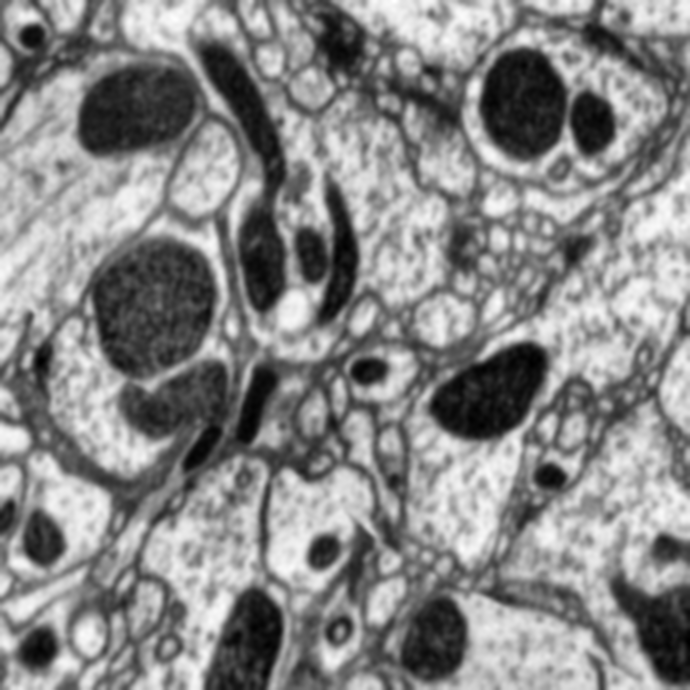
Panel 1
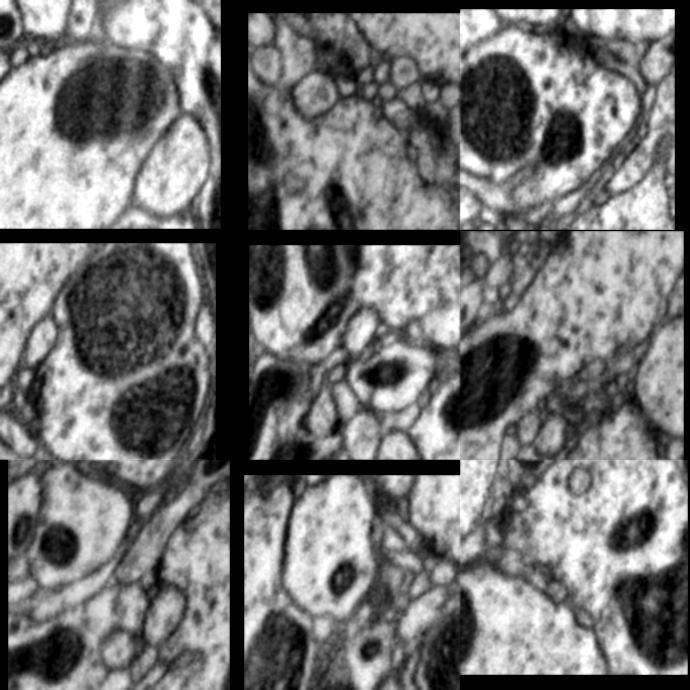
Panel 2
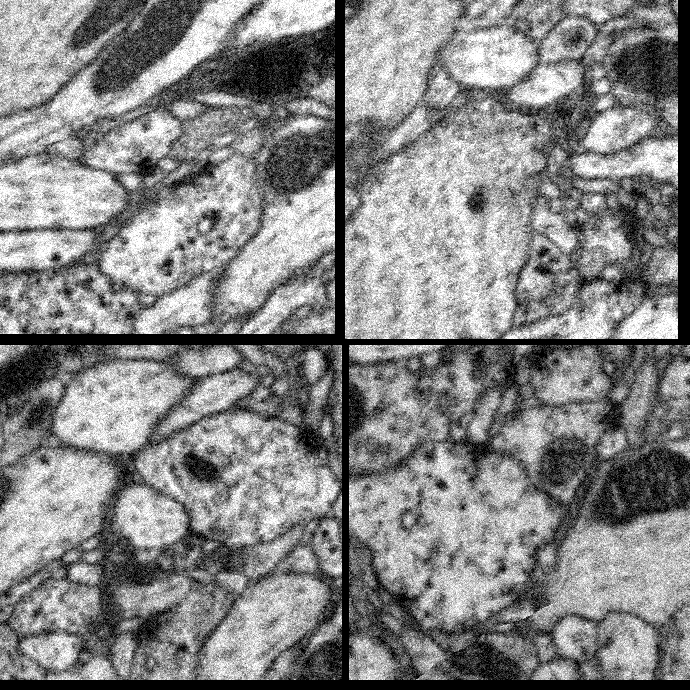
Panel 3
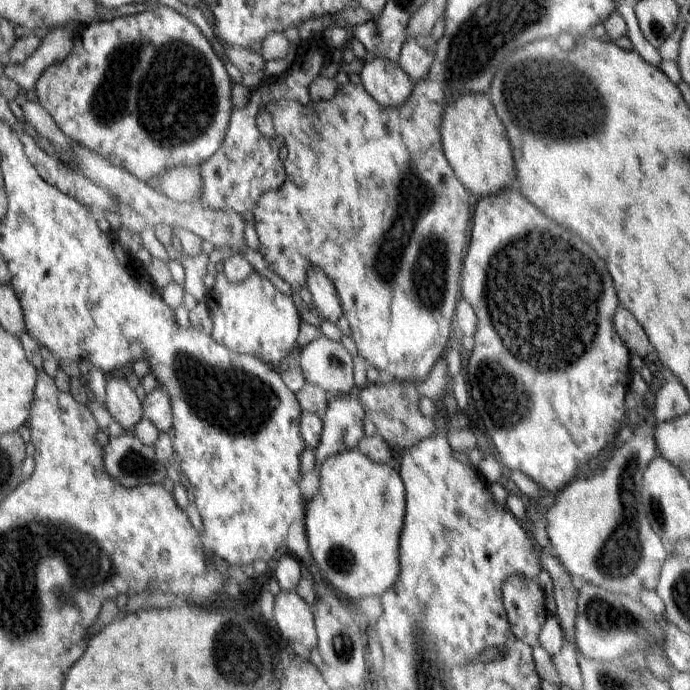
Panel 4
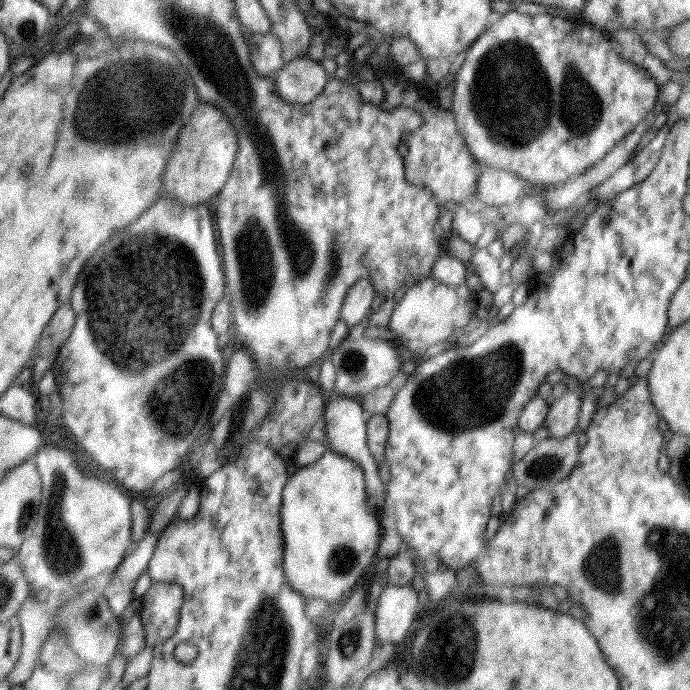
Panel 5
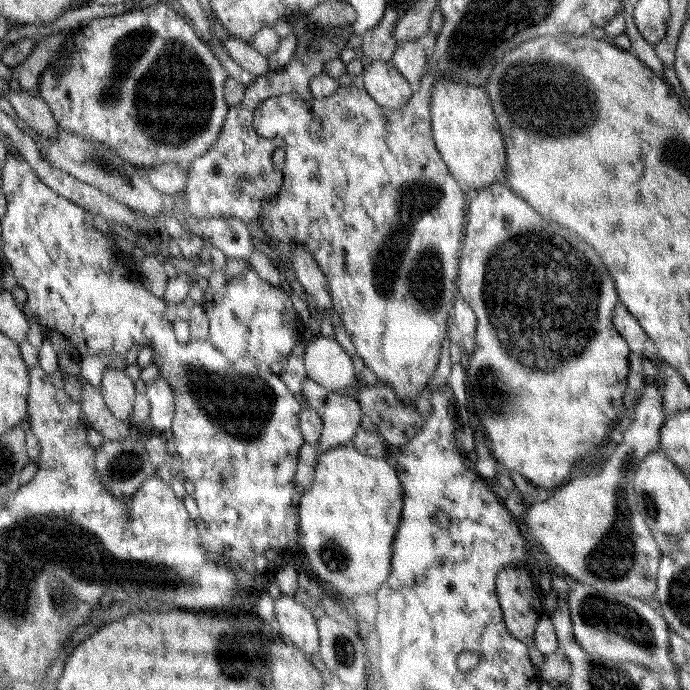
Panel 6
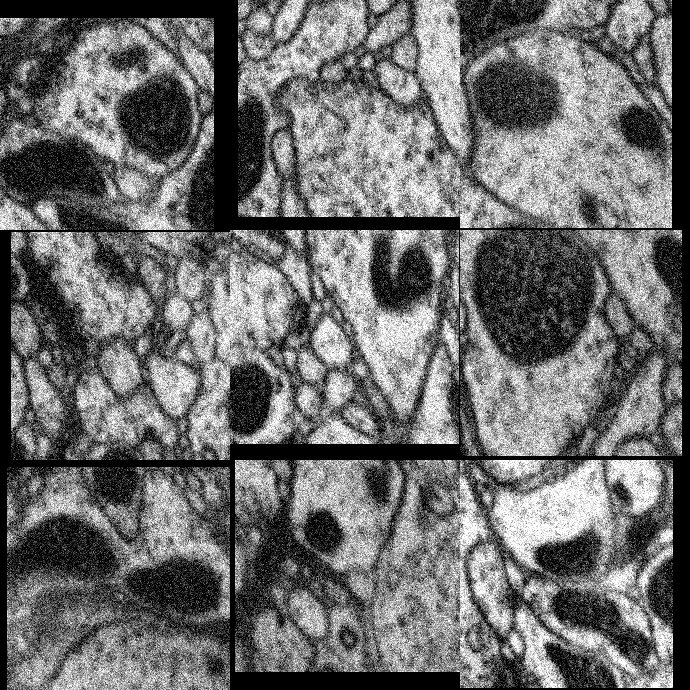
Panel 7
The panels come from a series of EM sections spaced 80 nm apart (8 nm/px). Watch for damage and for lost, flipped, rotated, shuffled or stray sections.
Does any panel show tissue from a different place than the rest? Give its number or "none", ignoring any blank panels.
3

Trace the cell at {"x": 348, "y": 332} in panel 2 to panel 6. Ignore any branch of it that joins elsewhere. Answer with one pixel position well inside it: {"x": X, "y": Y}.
{"x": 308, "y": 271}

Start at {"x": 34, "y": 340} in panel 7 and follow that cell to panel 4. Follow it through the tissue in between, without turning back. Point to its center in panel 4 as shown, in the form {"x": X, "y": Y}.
{"x": 0, "y": 300}

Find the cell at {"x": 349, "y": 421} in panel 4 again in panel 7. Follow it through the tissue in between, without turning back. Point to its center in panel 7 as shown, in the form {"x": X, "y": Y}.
{"x": 340, "y": 385}

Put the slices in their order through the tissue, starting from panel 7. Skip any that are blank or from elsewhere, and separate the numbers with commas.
7, 6, 4, 5, 1, 2

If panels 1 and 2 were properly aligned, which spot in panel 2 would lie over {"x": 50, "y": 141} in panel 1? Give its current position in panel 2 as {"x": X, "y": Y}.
{"x": 28, "y": 132}

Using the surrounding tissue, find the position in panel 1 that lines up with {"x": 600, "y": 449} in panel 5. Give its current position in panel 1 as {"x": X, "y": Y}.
{"x": 613, "y": 457}

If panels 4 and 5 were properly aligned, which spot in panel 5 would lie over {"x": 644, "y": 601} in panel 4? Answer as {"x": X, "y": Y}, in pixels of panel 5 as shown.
{"x": 45, "y": 601}

